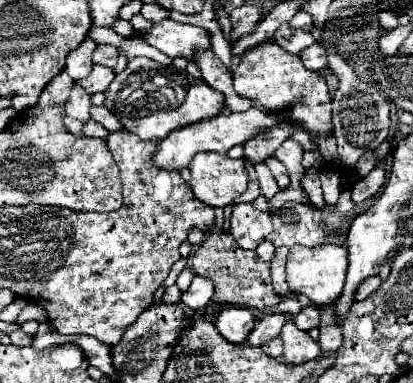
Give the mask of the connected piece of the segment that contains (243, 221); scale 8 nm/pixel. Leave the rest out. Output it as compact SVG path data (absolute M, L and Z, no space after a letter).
M236 203L232 207L230 233L242 249L256 249L270 231L270 213L258 211L250 203Z

